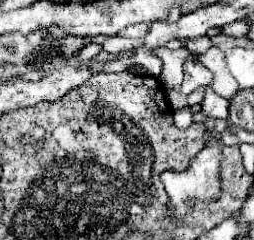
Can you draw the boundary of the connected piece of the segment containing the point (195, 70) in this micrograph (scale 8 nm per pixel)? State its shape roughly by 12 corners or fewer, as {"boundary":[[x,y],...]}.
{"boundary":[[200,62],[184,64],[184,82],[178,92],[188,96],[212,84],[214,74]]}

